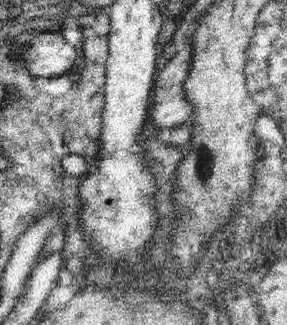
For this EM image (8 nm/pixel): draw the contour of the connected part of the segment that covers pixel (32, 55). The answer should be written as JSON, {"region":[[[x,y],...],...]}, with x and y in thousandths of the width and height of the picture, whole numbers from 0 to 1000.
{"region":[[[129,105],[80,142],[80,191],[118,237],[199,240],[247,222],[268,148],[240,142],[213,105]]]}

